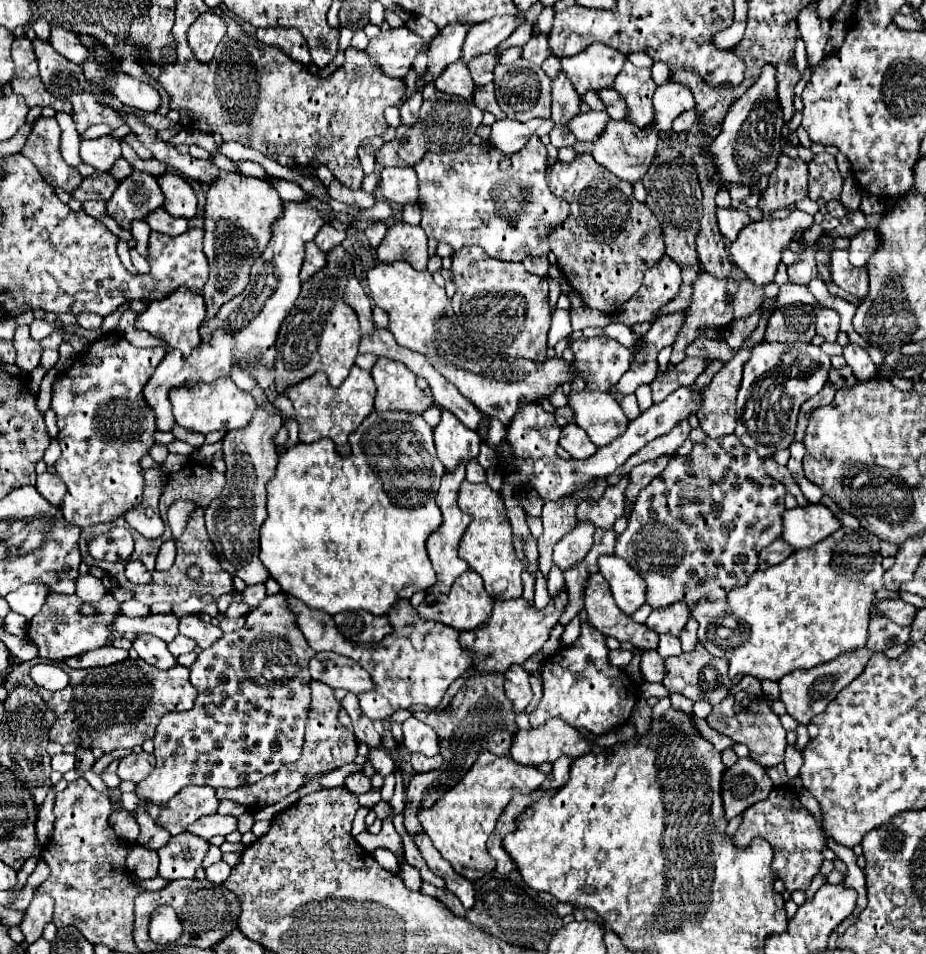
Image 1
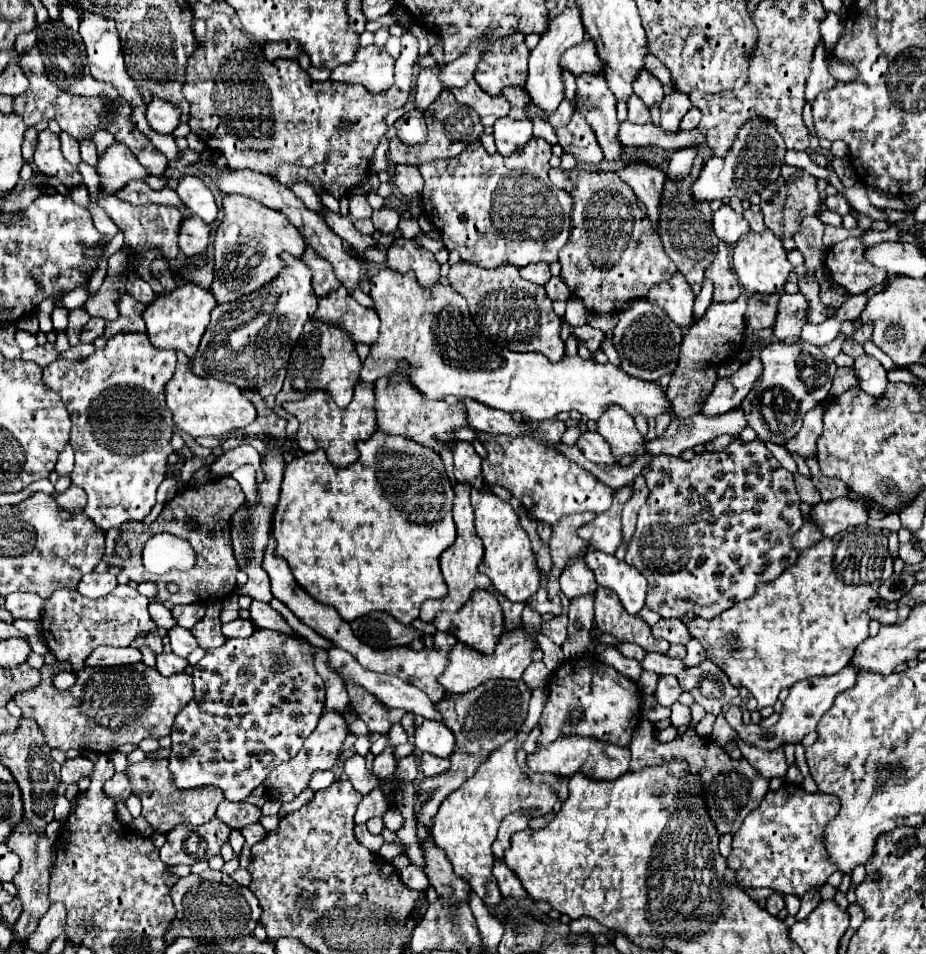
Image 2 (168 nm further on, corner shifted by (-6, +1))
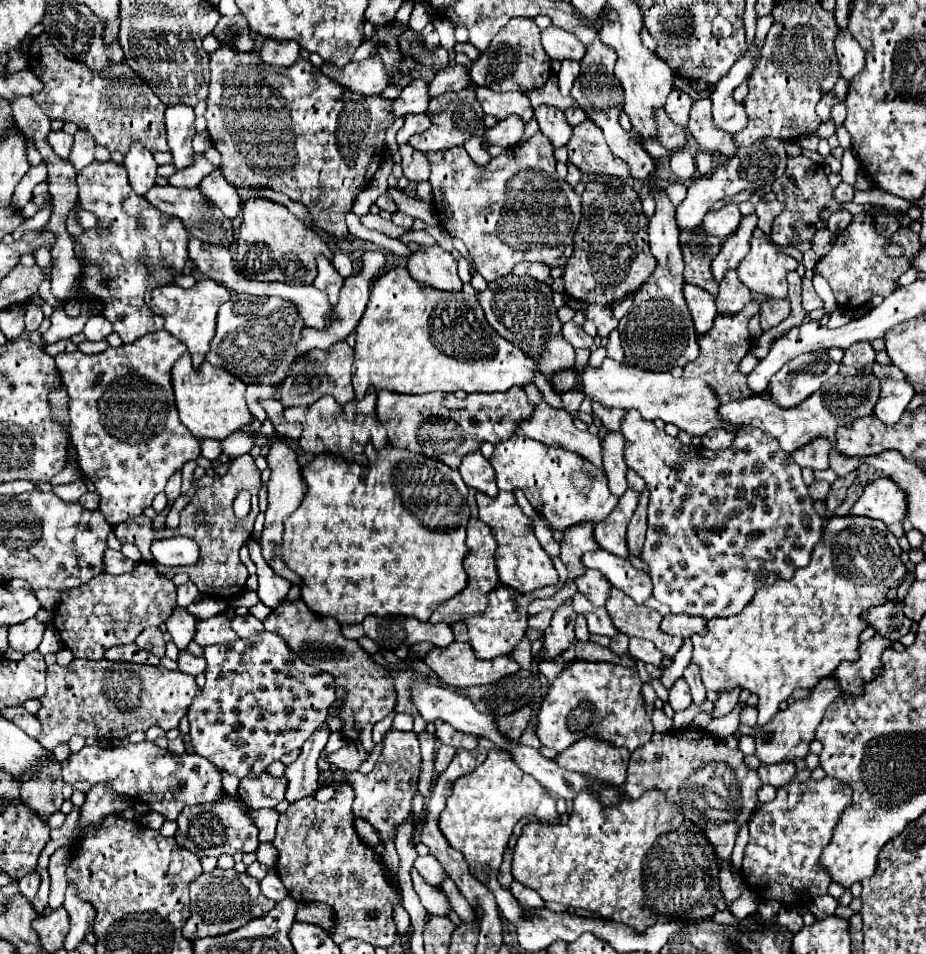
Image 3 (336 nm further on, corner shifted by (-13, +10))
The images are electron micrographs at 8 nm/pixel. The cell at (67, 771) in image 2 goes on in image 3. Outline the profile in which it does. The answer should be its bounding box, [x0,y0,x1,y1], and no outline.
[61,741,223,821]

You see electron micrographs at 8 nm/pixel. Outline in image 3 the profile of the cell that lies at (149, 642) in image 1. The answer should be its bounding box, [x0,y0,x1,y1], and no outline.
[177,649,205,675]

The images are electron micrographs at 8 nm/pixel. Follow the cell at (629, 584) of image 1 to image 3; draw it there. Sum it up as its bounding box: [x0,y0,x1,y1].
[583,549,651,603]

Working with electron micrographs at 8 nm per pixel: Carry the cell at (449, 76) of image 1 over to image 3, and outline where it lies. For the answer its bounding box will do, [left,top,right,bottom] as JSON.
[475,87,533,121]

